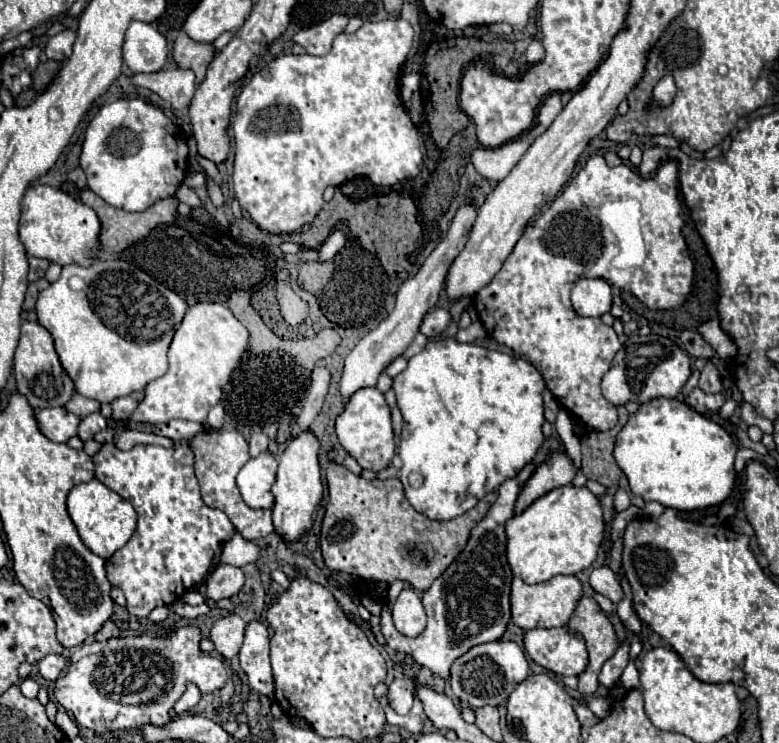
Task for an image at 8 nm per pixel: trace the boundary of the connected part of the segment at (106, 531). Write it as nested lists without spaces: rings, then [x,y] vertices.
[[[99,480],[77,484],[67,496],[67,510],[85,546],[103,560],[109,560],[119,548],[123,548],[137,528],[135,508]]]

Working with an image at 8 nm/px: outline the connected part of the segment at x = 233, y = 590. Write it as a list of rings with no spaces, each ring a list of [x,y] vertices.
[[[217,566],[205,580],[207,586],[207,598],[211,600],[223,600],[235,596],[243,588],[243,570],[237,566]]]

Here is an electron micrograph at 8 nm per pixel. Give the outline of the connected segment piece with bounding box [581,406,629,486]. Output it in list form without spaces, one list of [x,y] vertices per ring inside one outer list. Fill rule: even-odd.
[[[619,406],[619,422],[613,430],[597,432],[591,430],[581,436],[581,452],[583,452],[583,472],[587,478],[597,480],[603,486],[613,486],[623,476],[623,470],[617,466],[613,458],[613,446],[617,432],[627,424],[627,410]]]

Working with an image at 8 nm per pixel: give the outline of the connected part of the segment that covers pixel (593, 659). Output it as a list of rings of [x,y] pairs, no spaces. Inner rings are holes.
[[[583,598],[579,602],[567,626],[585,636],[589,650],[589,666],[579,676],[577,690],[583,696],[591,696],[599,688],[597,676],[601,672],[601,666],[615,654],[615,650],[619,648],[619,640],[615,636],[613,624],[609,622],[605,612],[599,608],[599,604],[593,598]]]

